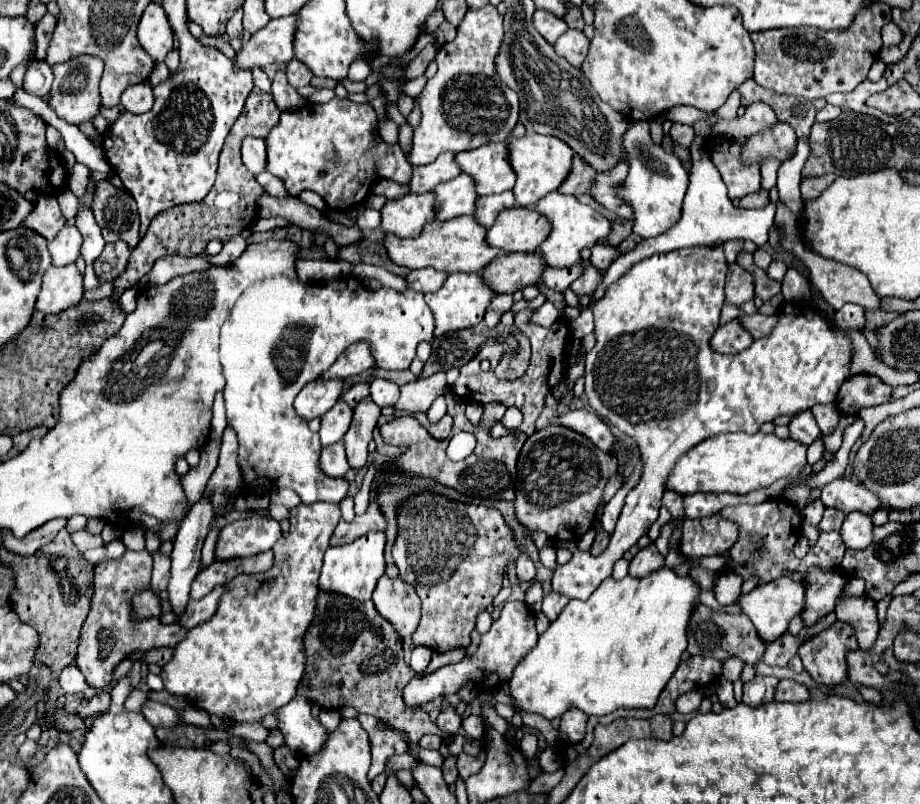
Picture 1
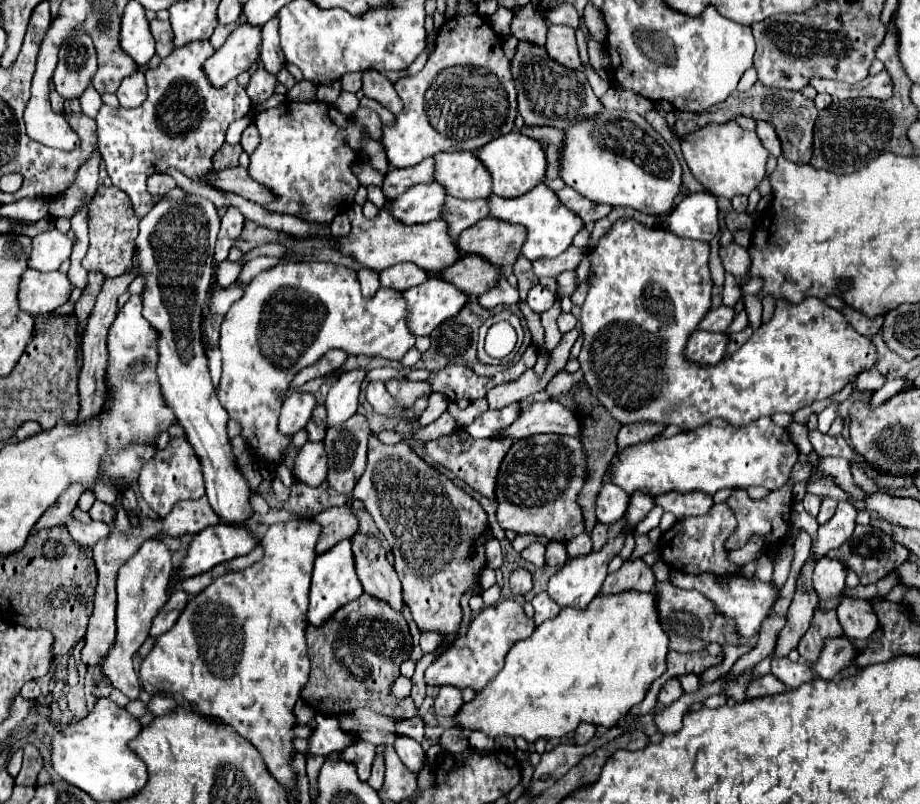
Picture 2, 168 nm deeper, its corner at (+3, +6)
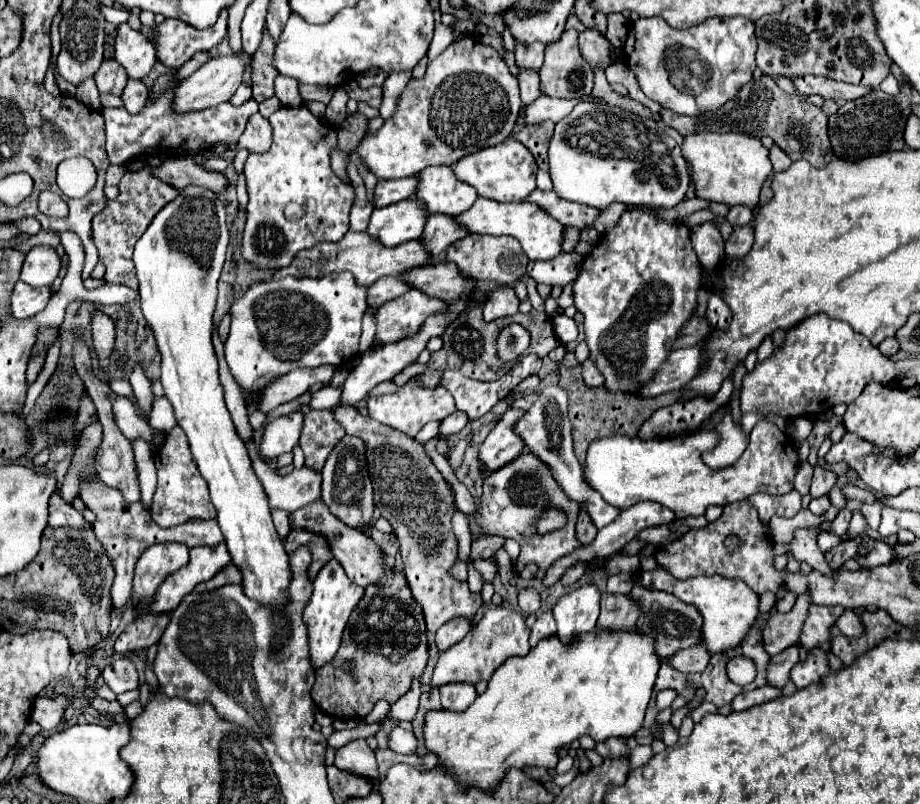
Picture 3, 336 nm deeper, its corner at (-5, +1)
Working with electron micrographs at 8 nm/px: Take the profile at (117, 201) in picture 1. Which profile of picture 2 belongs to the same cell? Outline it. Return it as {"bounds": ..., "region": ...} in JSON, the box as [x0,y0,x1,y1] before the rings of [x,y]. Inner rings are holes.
{"bounds":[82,185,138,277],"region":[[[98,185],[94,199],[90,203],[90,249],[82,261],[86,271],[102,271],[106,277],[116,277],[132,267],[134,241],[138,235],[138,217],[134,215],[132,203],[124,191],[118,187]]]}

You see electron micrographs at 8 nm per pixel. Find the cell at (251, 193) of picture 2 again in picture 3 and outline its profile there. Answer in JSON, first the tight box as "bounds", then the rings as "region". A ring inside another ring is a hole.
{"bounds":[152,156,228,194],"region":[[[168,156],[160,166],[152,168],[152,176],[172,184],[176,190],[186,186],[202,186],[212,190],[214,194],[226,190],[228,180],[220,172],[208,172],[200,168],[190,156]]]}

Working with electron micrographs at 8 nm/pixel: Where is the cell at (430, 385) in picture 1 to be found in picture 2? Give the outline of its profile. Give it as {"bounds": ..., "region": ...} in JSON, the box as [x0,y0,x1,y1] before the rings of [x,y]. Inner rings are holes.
{"bounds":[386,379,432,407],"region":[[[408,379],[386,381],[386,389],[392,393],[396,403],[400,403],[400,407],[412,407],[416,399],[432,393],[428,381],[408,381]]]}

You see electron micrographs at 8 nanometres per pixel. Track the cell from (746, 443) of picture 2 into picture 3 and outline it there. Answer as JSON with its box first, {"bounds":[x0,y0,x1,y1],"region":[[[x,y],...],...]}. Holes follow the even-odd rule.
{"bounds":[584,422,798,520],"region":[[[758,422],[750,432],[750,444],[744,454],[728,468],[712,470],[702,462],[702,452],[716,446],[714,432],[692,432],[676,438],[626,438],[626,436],[606,436],[592,440],[586,452],[584,480],[590,488],[602,494],[602,498],[626,510],[636,502],[658,502],[670,508],[676,520],[688,516],[702,516],[712,504],[726,506],[738,500],[746,500],[752,494],[766,492],[772,496],[788,494],[792,490],[794,474],[798,470],[798,454],[794,442],[772,422]]]}

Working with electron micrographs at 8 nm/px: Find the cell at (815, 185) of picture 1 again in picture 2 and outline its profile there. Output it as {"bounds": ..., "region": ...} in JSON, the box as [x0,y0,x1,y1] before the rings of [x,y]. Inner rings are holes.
{"bounds":[678,83,816,163],"region":[[[756,83],[752,89],[744,91],[744,93],[734,93],[730,95],[726,101],[718,103],[716,107],[712,107],[708,113],[700,113],[700,117],[696,121],[690,121],[690,123],[682,123],[682,131],[678,133],[680,137],[686,133],[686,131],[694,131],[694,129],[700,129],[702,125],[714,121],[714,123],[724,123],[724,121],[730,121],[738,115],[748,115],[752,119],[764,119],[764,121],[770,121],[774,127],[776,127],[776,133],[782,141],[782,149],[784,149],[784,157],[788,161],[794,161],[794,163],[808,163],[810,157],[812,157],[812,131],[814,131],[814,121],[816,121],[816,107],[814,107],[814,101],[804,97],[800,91],[784,91],[780,93],[778,89],[772,89],[772,87],[764,87],[760,83]]]}

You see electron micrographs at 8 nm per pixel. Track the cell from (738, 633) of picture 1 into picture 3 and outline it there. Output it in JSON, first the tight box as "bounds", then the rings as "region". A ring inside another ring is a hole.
{"bounds":[630,580,702,660],"region":[[[638,580],[634,582],[630,598],[636,600],[640,604],[640,608],[642,608],[642,614],[636,620],[634,630],[638,634],[654,638],[654,650],[656,650],[656,654],[662,660],[668,658],[668,656],[672,656],[678,650],[684,650],[684,648],[700,644],[700,638],[702,638],[702,634],[700,634],[700,626],[702,626],[700,618],[702,616],[700,616],[700,612],[694,606],[688,606],[682,600],[678,600],[676,596],[666,594],[666,592],[646,590],[646,588],[640,586]]]}

